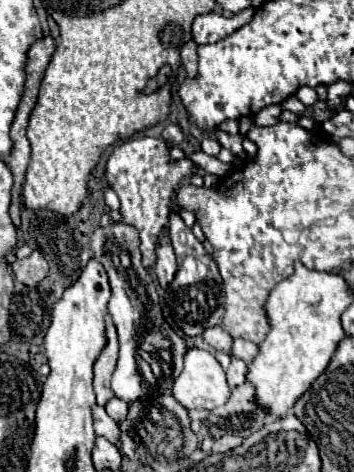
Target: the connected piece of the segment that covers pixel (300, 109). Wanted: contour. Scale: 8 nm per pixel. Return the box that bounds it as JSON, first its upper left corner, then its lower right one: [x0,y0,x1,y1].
[281,95,306,114]

